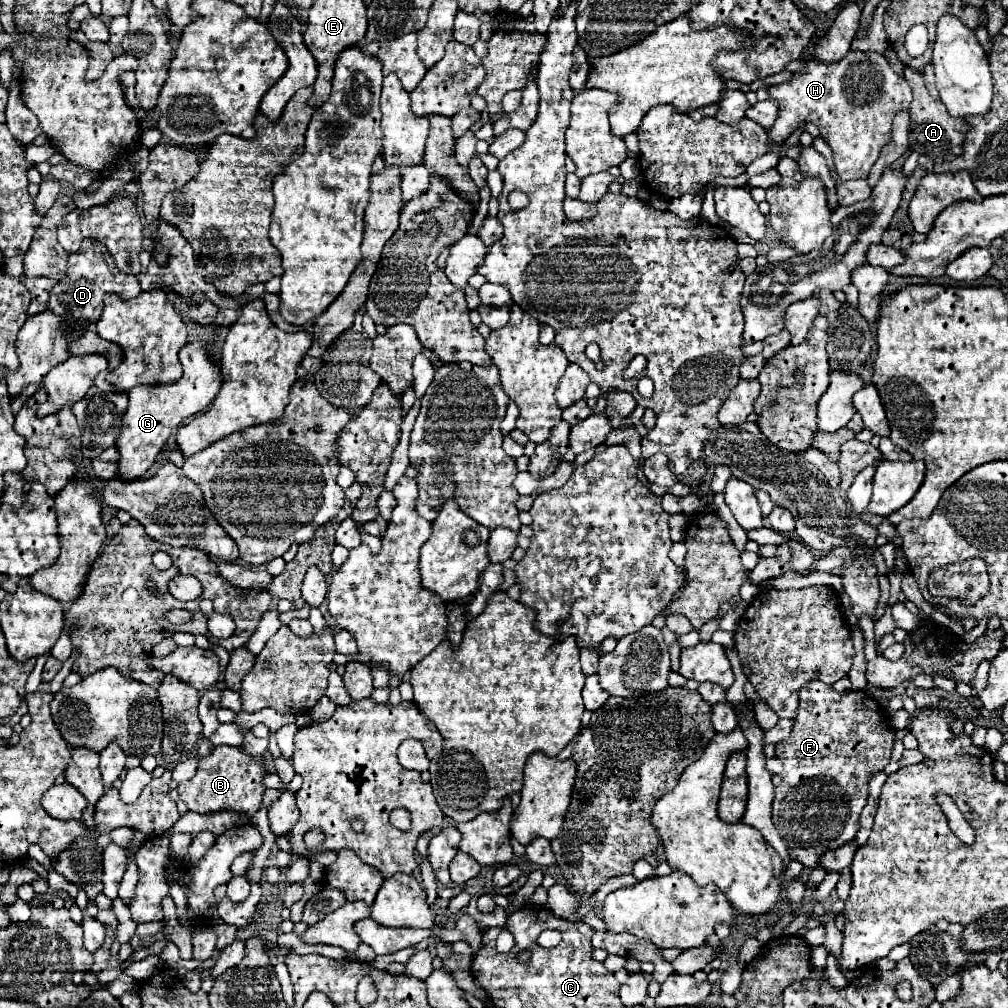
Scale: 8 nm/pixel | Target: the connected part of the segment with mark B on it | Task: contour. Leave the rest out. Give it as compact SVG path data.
M217 746L209 756L199 760L197 774L191 780L181 782L177 792L191 812L209 814L227 808L243 816L253 816L261 806L261 798L265 792L263 786L265 776L267 776L267 768L263 768L253 756L241 752L241 748Z

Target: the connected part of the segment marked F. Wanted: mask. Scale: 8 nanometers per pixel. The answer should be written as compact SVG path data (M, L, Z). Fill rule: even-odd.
M811 682L807 684L807 688L803 688L803 692L799 692L799 708L797 708L797 716L793 720L793 730L791 730L791 736L777 742L775 744L775 756L779 760L783 760L783 772L781 774L775 774L773 776L773 792L775 792L775 800L773 800L773 820L775 820L775 826L779 828L779 834L783 836L783 840L787 842L787 848L789 848L789 854L791 858L799 860L805 868L815 868L819 866L821 862L821 856L827 852L827 850L837 850L845 844L849 844L857 830L859 830L859 814L863 810L863 806L867 804L867 784L871 780L871 776L879 770L883 770L887 764L889 764L889 758L891 758L891 752L893 752L893 742L895 742L895 736L893 736L893 728L883 712L883 708L879 706L879 702L871 700L865 692L857 692L857 690L851 690L851 692L835 692L831 686L823 684L823 682Z

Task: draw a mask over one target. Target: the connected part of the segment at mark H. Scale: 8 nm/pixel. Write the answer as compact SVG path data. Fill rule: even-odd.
M849 50L839 62L825 64L803 54L805 66L791 80L769 86L769 98L779 104L779 114L769 134L769 150L753 160L749 176L767 172L777 166L779 146L797 130L797 126L813 122L819 126L821 138L829 144L835 158L839 180L867 178L879 152L891 142L893 118L911 104L911 88L903 76L895 74L887 58L879 52Z

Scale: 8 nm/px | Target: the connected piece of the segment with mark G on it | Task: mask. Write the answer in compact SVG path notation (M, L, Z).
M191 342L179 352L179 362L183 366L183 376L175 384L159 384L159 388L133 388L129 392L129 406L121 418L121 434L115 442L119 450L117 458L117 478L131 482L141 478L151 464L157 460L161 448L167 444L169 436L187 418L205 412L221 388L221 370L207 356L205 342Z

